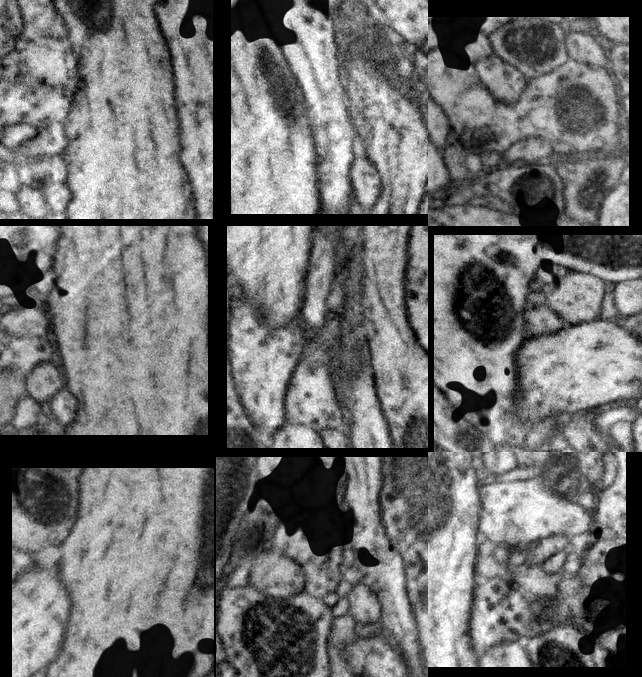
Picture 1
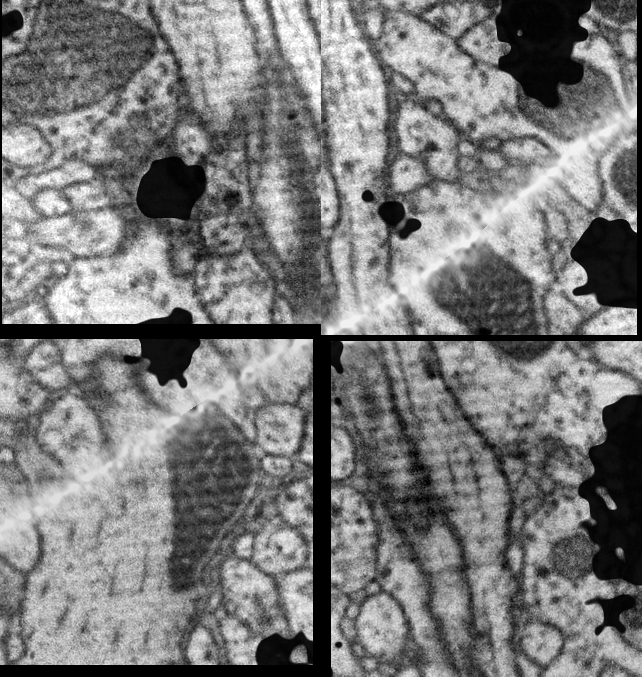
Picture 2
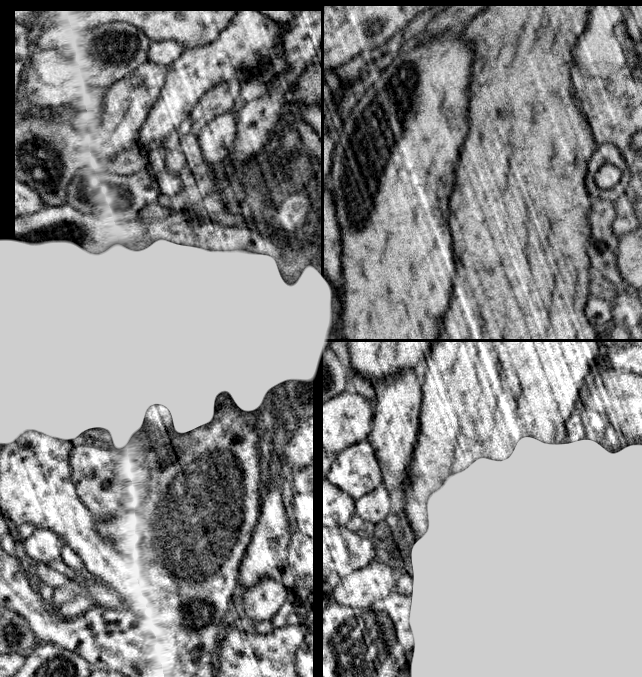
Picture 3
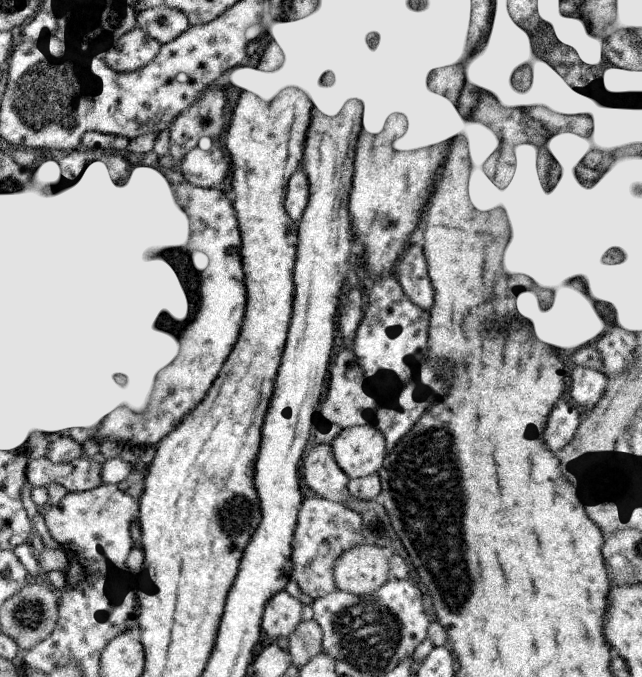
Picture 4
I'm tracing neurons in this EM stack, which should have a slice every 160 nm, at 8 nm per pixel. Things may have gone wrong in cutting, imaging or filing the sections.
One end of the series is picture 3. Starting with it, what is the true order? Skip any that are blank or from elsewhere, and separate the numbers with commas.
3, 1, 4, 2

